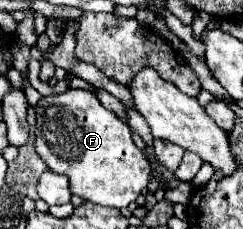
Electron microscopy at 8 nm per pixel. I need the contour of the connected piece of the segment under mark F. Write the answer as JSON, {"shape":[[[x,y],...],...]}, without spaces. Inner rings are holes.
{"shape":[[[67,90],[63,94],[43,96],[37,106],[37,124],[35,124],[35,150],[51,172],[65,174],[69,178],[71,194],[93,202],[99,206],[125,208],[137,200],[139,192],[147,186],[151,176],[151,164],[145,154],[133,144],[131,128],[119,120],[111,110],[107,110],[99,98],[87,90]]]}

